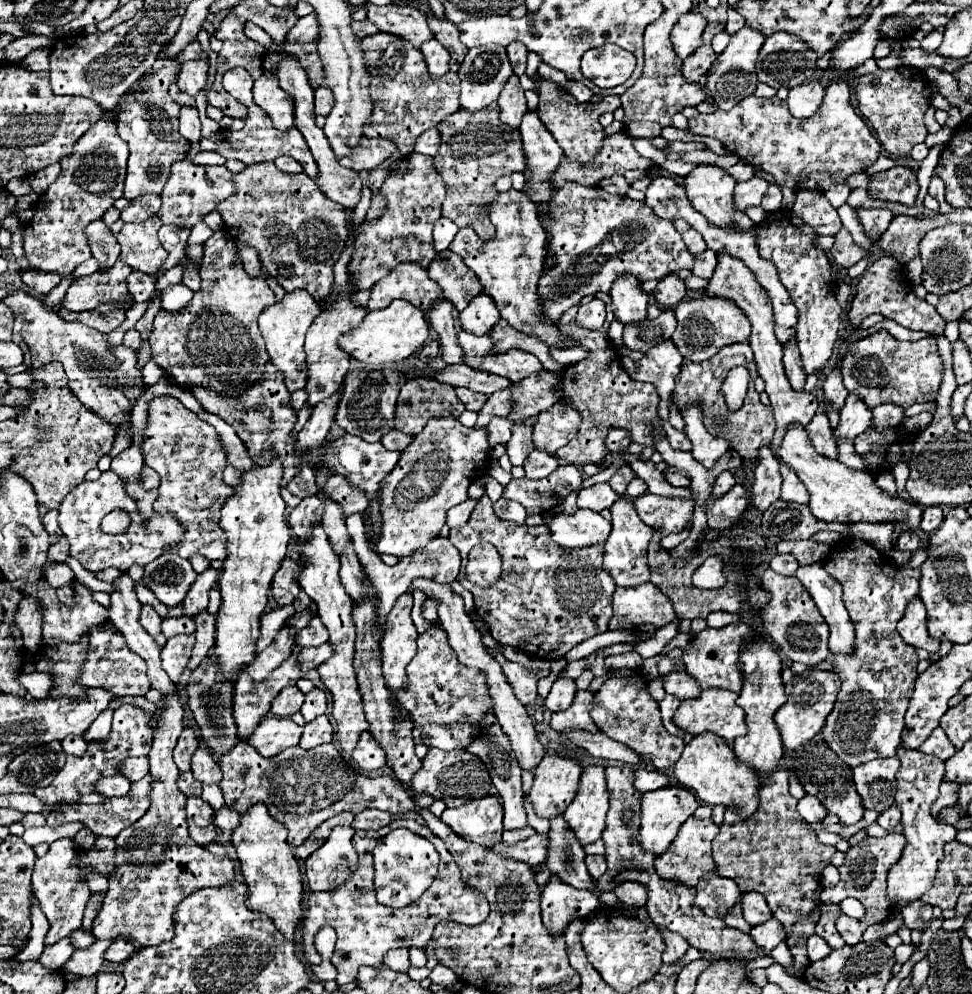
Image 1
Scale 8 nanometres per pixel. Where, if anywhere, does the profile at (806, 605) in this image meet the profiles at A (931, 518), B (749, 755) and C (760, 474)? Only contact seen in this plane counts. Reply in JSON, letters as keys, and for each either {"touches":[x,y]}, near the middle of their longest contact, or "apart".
{"A":"apart","B":{"touches":[773,644]},"C":"apart"}

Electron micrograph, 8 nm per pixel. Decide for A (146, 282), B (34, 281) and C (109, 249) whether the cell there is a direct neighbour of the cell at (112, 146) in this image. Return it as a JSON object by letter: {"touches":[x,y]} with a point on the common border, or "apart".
{"A":"apart","B":{"touches":[46,271]},"C":{"touches":[86,234]}}

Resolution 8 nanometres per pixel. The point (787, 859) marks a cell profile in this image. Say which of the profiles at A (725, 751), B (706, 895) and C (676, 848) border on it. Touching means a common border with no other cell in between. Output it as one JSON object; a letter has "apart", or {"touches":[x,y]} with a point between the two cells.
{"A":{"touches":[757,803]},"B":{"touches":[729,878]},"C":{"touches":[711,847]}}

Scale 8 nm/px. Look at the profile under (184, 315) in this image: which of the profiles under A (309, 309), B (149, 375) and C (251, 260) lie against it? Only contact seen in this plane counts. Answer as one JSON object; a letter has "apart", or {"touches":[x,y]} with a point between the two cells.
{"A":{"touches":[261,333]},"B":{"touches":[158,366]},"C":{"touches":[251,276]}}

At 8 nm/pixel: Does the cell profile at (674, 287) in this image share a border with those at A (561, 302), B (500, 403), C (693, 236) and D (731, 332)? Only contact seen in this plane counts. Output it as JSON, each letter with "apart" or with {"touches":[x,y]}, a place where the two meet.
{"A":{"touches":[665,276]},"B":"apart","C":"apart","D":{"touches":[679,303]}}

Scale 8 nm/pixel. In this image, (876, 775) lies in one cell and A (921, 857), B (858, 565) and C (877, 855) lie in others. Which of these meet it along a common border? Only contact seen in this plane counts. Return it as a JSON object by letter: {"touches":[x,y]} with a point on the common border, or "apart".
{"A":{"touches":[896,776]},"B":{"touches":[873,759]},"C":"apart"}

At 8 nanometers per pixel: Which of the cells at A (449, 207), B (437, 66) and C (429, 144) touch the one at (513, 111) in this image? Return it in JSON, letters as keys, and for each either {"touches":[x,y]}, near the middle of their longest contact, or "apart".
{"A":{"touches":[502,120]},"B":"apart","C":"apart"}

